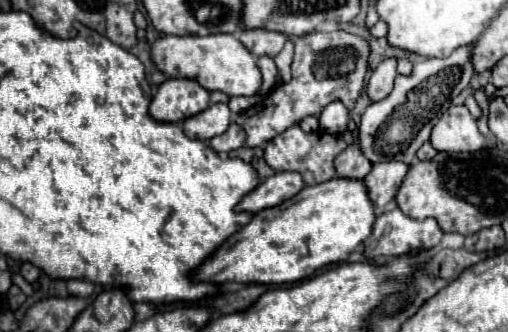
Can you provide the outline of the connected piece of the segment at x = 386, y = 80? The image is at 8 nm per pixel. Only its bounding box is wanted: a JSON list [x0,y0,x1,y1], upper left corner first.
[367,58,397,102]

